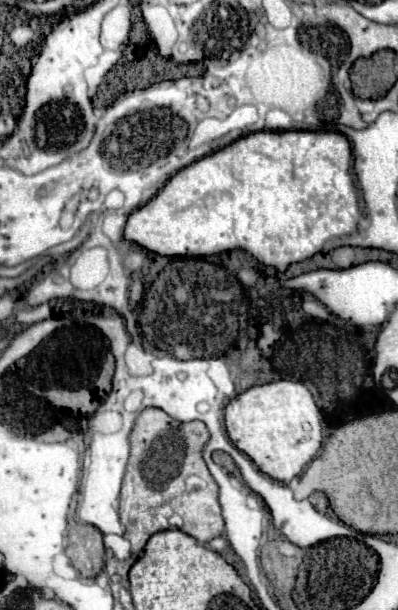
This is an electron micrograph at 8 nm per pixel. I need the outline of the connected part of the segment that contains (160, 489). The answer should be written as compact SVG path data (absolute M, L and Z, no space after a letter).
M146 408L138 414L134 428L130 432L130 460L126 476L122 480L122 496L120 496L120 520L126 528L124 538L130 542L134 558L142 554L148 538L162 530L178 528L194 536L198 544L206 544L208 540L224 532L224 520L218 504L218 486L202 460L202 446L206 442L208 442L208 430L202 422L178 422L158 408Z

